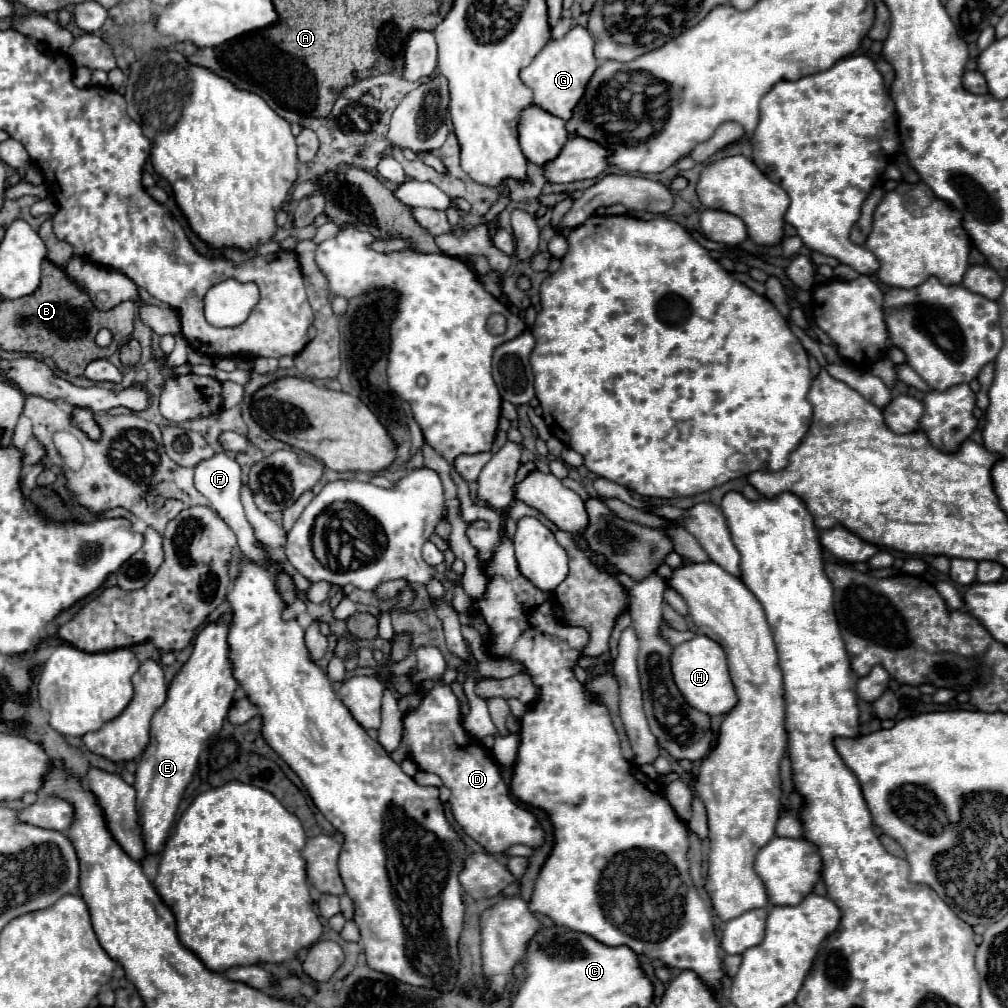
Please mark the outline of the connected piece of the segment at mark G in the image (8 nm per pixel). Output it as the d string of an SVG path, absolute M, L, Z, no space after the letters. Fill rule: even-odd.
M576 26L564 38L548 42L538 52L532 64L520 72L522 82L534 92L536 106L542 106L542 110L550 110L550 114L558 114L558 118L562 118L564 122L570 120L570 114L574 112L578 98L582 98L586 84L590 82L594 70L598 68L598 62L592 54L592 46L594 46L594 40L590 38L588 30L582 26Z

